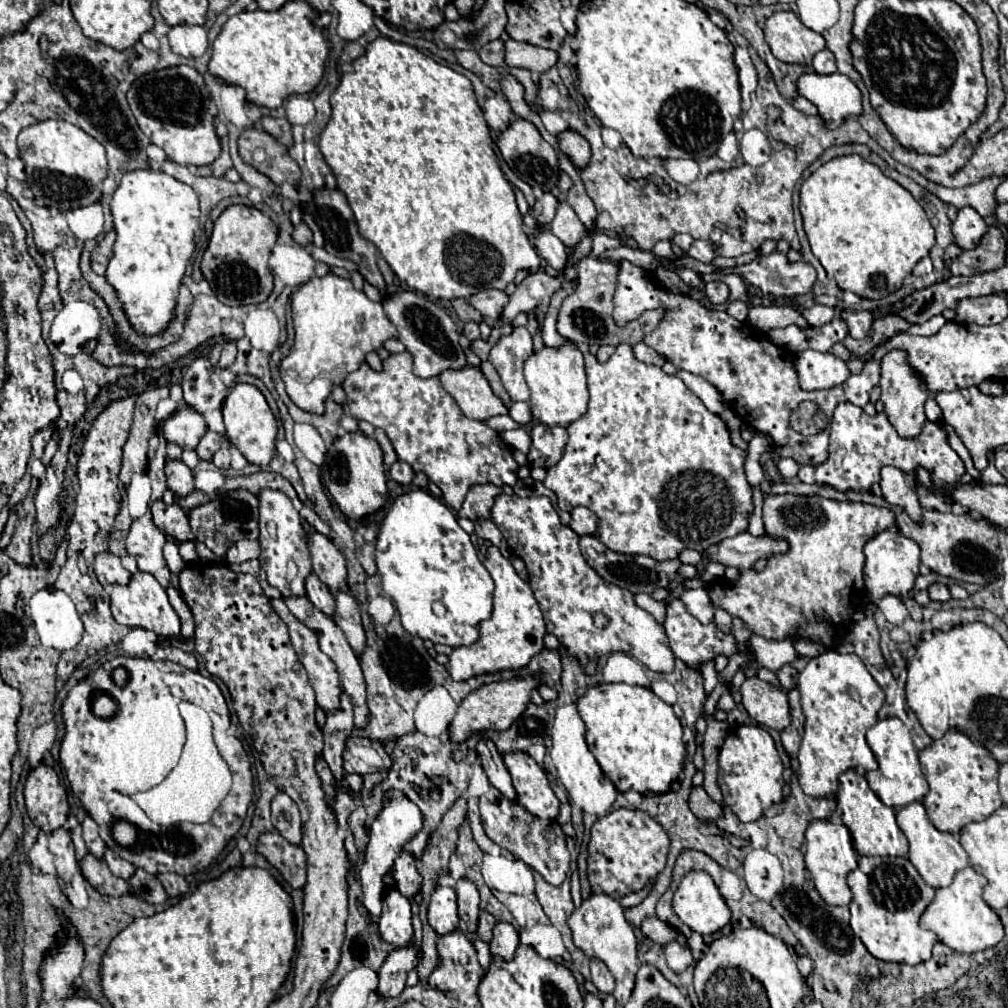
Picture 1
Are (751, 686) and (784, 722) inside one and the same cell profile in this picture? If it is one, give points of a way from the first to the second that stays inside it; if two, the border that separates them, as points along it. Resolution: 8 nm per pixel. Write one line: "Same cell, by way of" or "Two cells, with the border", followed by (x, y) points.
Same cell, by way of (765, 692), (771, 710)

